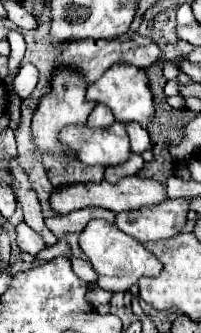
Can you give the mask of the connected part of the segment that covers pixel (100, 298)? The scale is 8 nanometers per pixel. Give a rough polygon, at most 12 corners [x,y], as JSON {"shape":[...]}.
{"shape":[[90,286],[86,300],[92,306],[108,304],[112,292]]}

